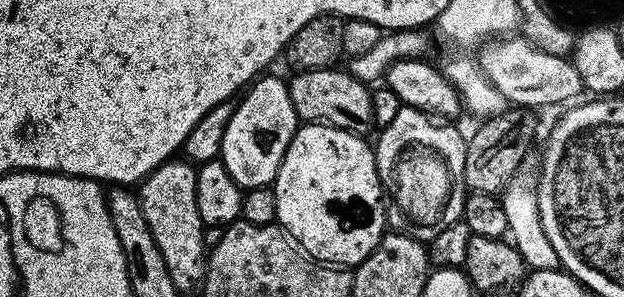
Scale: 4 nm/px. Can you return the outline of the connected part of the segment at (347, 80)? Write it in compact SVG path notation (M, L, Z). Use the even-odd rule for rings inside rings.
M348 68L297 71L292 76L293 78L288 78L287 84L291 95L291 107L295 107L298 122L330 125L363 138L368 138L374 132L375 111L370 86L355 79L355 75L351 75Z

